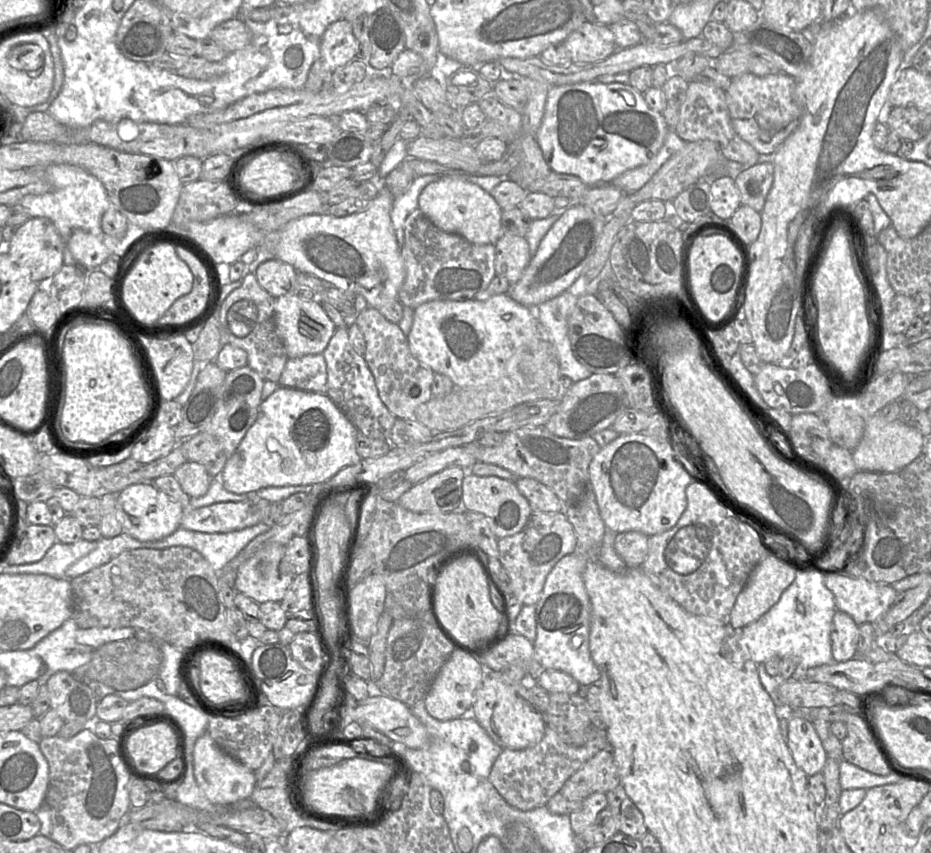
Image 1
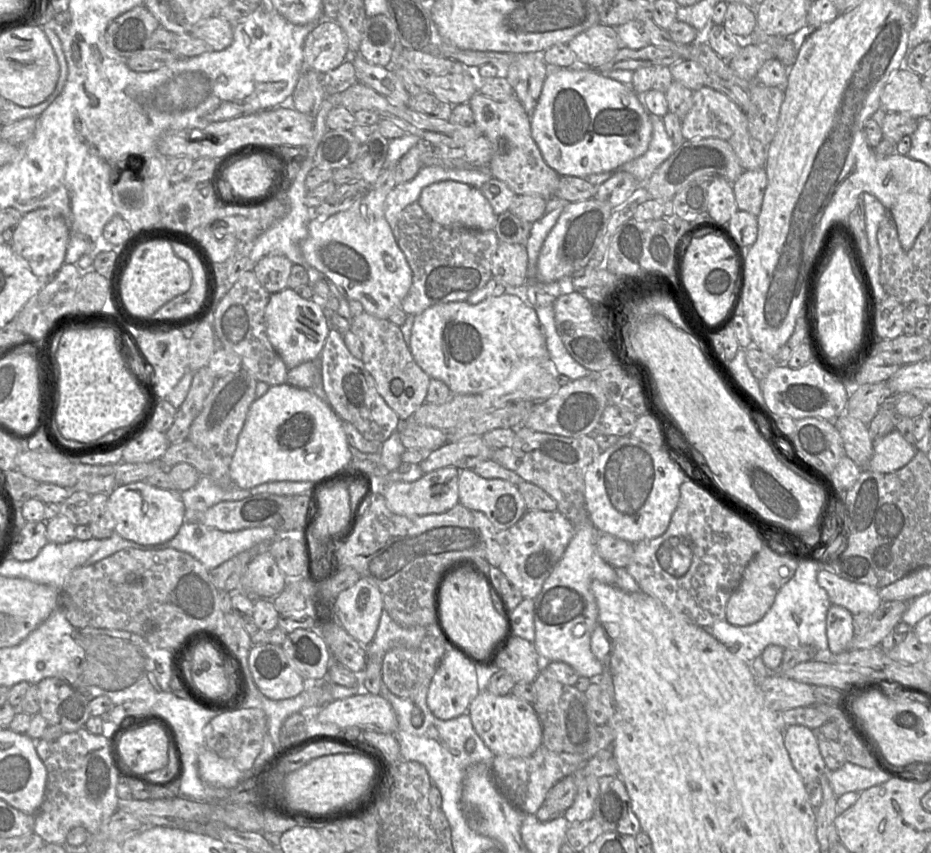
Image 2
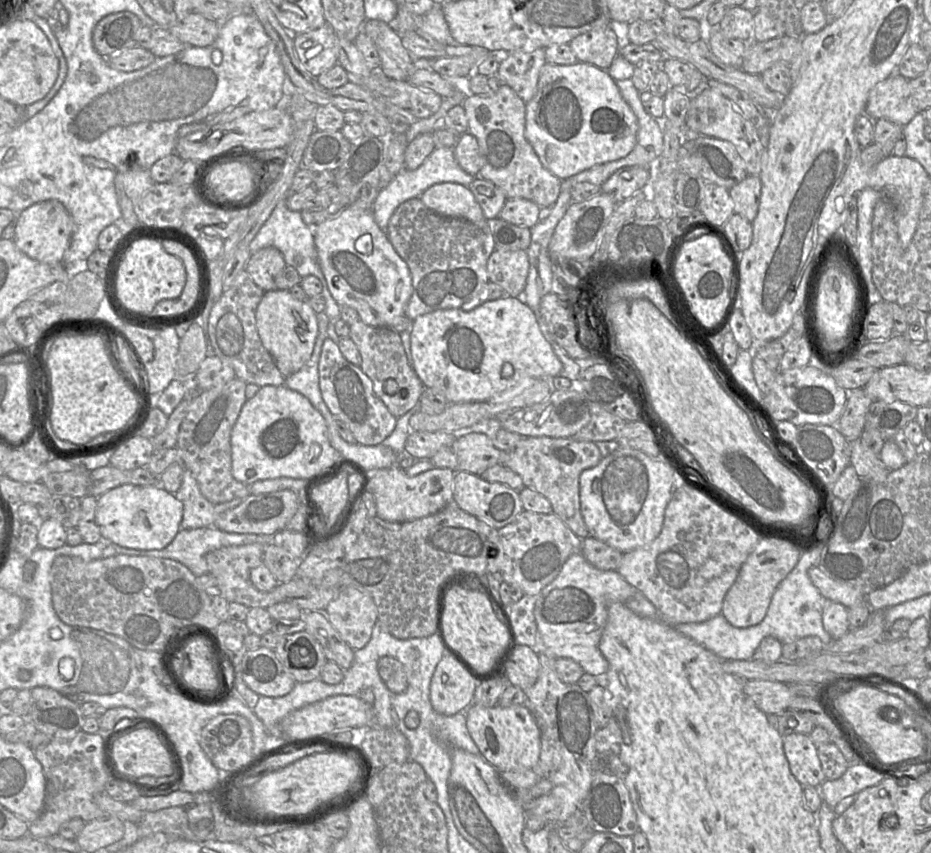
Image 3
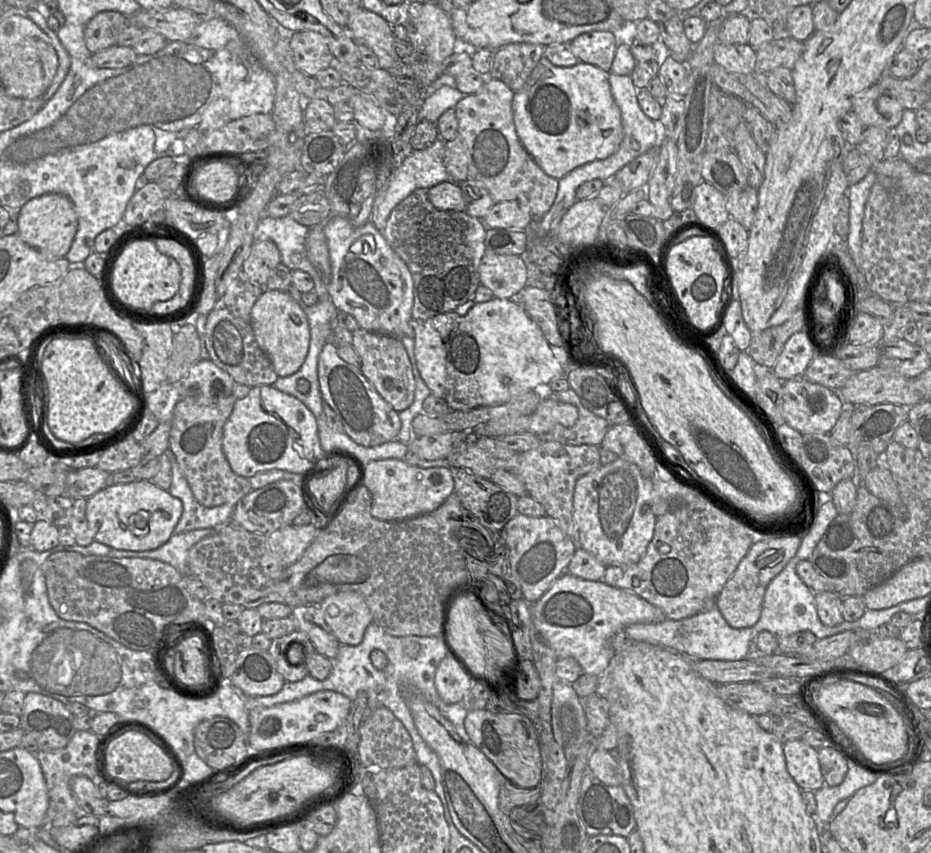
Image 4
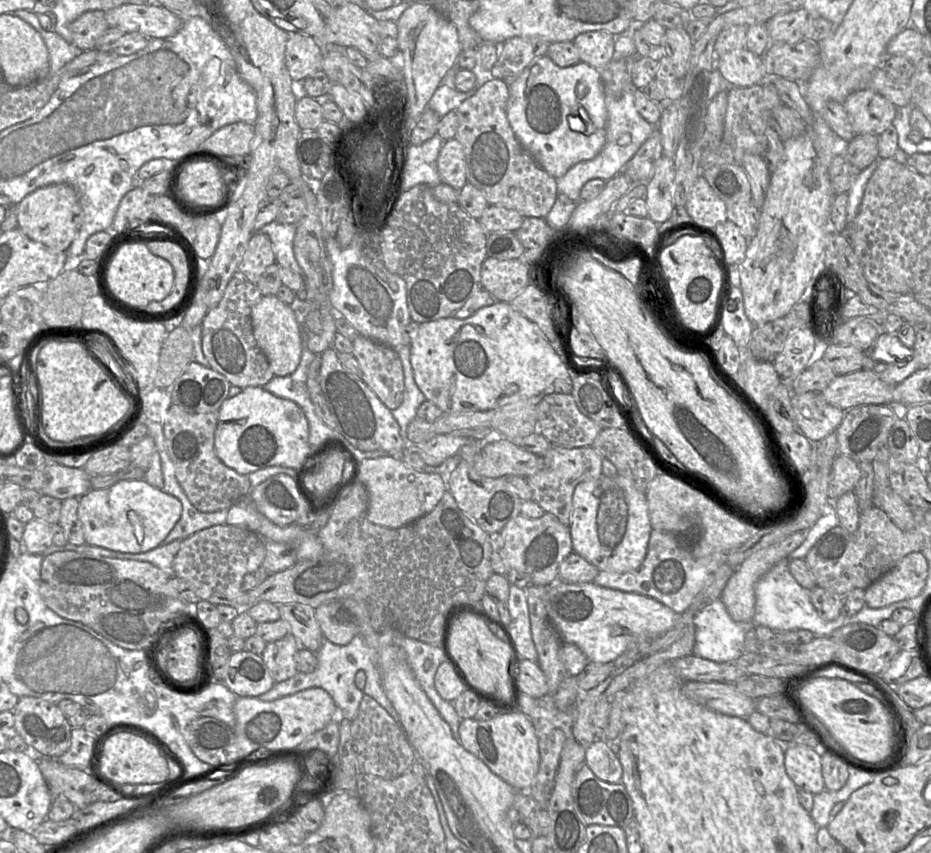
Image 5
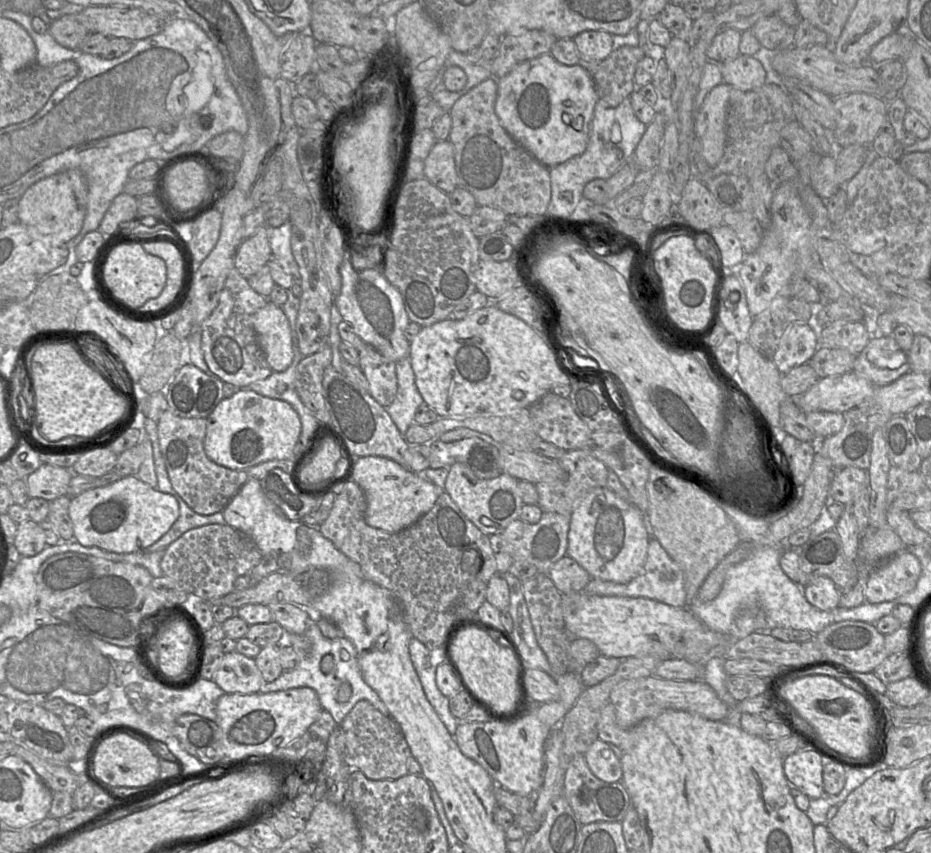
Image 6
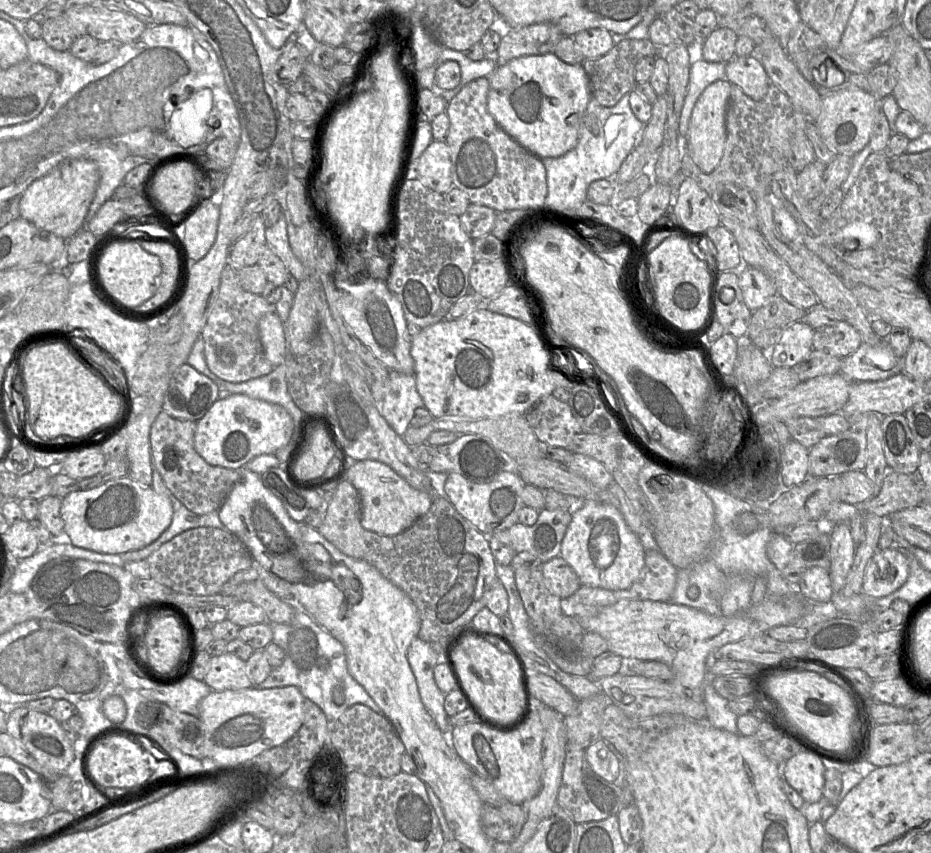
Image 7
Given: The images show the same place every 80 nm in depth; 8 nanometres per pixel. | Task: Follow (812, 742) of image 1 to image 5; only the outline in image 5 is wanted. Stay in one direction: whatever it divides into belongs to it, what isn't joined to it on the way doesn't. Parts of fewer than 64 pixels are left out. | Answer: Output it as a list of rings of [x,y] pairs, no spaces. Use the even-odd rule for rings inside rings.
[[[783,745],[785,770],[798,791],[800,789],[817,794],[825,790],[821,756],[818,752],[810,747]]]

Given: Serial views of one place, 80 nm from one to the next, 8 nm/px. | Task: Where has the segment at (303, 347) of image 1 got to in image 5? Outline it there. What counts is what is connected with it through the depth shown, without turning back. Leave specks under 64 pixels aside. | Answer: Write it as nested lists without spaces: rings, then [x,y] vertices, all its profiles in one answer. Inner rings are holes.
[[[276,295],[262,296],[252,308],[251,321],[254,337],[274,375],[284,377],[292,374],[300,363],[303,334],[290,306],[280,301]]]

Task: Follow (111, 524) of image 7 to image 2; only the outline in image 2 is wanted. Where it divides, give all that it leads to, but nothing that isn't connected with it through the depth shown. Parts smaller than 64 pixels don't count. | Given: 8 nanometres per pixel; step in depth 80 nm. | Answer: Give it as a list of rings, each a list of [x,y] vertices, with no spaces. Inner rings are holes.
[[[145,481],[117,485],[109,494],[107,508],[115,521],[115,533],[138,544],[161,544],[172,539],[185,523],[181,492],[170,492]]]

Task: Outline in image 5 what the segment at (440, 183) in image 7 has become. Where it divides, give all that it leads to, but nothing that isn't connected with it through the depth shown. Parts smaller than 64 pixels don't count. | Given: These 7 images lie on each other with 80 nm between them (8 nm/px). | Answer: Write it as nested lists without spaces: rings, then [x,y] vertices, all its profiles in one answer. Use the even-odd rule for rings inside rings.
[[[455,137],[443,143],[437,158],[437,168],[442,183],[456,190],[461,190],[467,183],[463,147]]]

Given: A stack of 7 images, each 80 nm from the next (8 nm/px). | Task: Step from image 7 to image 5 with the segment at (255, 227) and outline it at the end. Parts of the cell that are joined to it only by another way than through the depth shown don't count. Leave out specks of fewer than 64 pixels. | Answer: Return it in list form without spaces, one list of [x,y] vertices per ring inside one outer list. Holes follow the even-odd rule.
[[[255,232],[249,240],[238,266],[238,272],[256,285],[266,268],[274,263],[276,263],[276,258],[269,237],[264,233]]]

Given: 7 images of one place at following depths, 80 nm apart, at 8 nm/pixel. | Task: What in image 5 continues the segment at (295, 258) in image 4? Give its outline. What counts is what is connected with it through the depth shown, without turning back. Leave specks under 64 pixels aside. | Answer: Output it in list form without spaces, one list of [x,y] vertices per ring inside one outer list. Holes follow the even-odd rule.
[[[271,222],[261,228],[261,233],[267,235],[272,243],[276,263],[304,278],[304,272],[298,265],[293,252],[293,240],[296,225]]]

